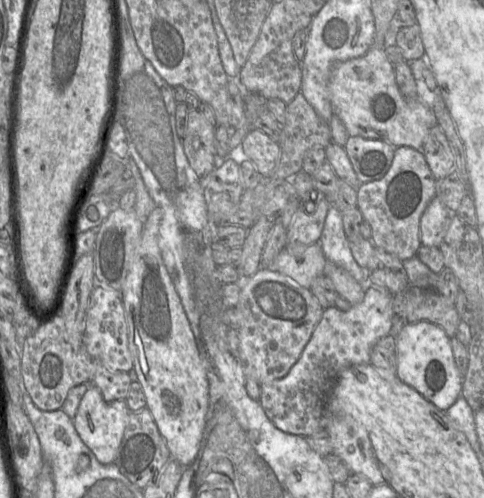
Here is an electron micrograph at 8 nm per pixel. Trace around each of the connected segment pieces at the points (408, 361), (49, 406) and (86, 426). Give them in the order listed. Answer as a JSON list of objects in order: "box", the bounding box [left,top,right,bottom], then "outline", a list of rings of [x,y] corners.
[{"box":[396,321,463,412],"outline":[[[430,321],[405,324],[396,337],[396,375],[428,402],[445,412],[461,395],[463,380],[453,355],[451,338],[444,329]]]},{"box":[21,315,95,411],"outline":[[[62,315],[38,325],[36,330],[22,342],[21,375],[26,391],[34,404],[42,411],[61,409],[73,387],[91,383],[95,373],[93,358],[82,343],[70,343]]]},{"box":[73,385,130,465],"outline":[[[89,385],[89,389],[80,401],[73,423],[81,440],[101,464],[106,465],[116,461],[129,414],[130,410],[125,400],[106,401],[96,386]]]}]

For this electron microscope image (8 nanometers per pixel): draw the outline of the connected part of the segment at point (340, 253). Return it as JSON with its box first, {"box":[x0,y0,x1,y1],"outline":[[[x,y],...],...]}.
{"box":[318,205,371,285],"outline":[[[333,205],[328,209],[318,242],[328,261],[345,269],[362,285],[371,285],[367,278],[367,269],[362,268],[351,253],[345,236],[342,213]]]}

